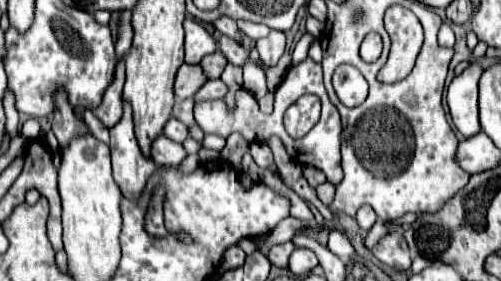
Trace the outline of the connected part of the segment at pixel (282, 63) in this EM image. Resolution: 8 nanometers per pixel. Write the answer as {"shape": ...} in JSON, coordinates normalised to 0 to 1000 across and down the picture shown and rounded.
{"shape":[[[575,185],[563,192],[563,206],[555,214],[551,235],[527,235],[523,214],[511,221],[511,235],[519,235],[527,256],[531,256],[531,292],[535,292],[535,320],[547,327],[555,313],[555,299],[563,292],[563,278],[575,263],[575,242],[583,228],[583,199]]]}

